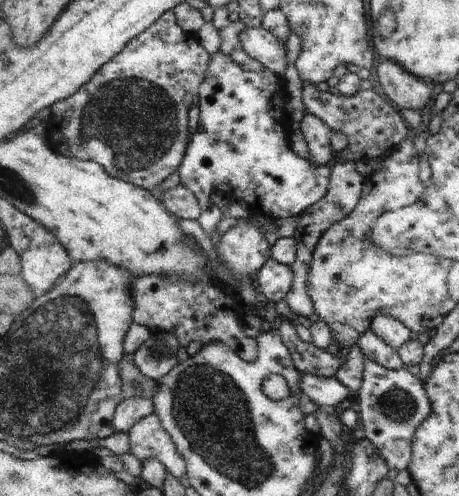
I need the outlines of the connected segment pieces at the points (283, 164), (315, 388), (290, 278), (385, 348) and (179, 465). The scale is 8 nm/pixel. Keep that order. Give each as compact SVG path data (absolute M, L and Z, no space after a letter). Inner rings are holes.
M225 52L211 56L211 64L200 89L198 109L199 125L192 136L187 156L178 172L180 184L197 196L202 208L198 223L209 236L217 232L217 226L223 220L223 212L211 202L211 192L220 190L231 200L243 200L250 205L251 211L259 211L272 220L278 218L300 217L327 196L331 182L332 166L313 166L311 161L300 157L291 148L287 111L285 110L286 91L283 78L276 72L249 72L237 62L233 62Z
M303 374L301 376L301 390L305 398L311 400L319 408L331 409L345 402L349 396L353 395L336 376L319 377L313 374Z
M271 258L255 276L262 297L274 301L281 308L285 296L289 295L295 284L293 268Z
M367 330L359 338L358 345L361 347L366 358L375 360L375 362L378 362L385 368L399 370L406 367L402 361L402 356L399 356L398 349L387 344L387 341L384 341L378 334L375 334L373 330Z
M151 413L147 418L139 420L129 432L131 454L141 462L157 459L167 467L168 472L177 478L187 475L186 462L179 454L173 438L163 428L161 418Z

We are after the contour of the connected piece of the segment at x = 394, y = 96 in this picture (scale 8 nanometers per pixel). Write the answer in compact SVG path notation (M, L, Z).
M381 58L376 66L378 82L382 92L400 110L423 110L433 96L431 84L401 68L395 60Z

